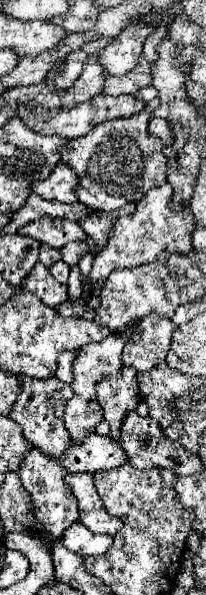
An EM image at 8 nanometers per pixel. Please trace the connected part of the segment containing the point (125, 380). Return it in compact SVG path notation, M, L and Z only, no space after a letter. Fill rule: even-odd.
M120 368L118 374L102 380L96 385L96 394L100 406L104 408L104 420L110 424L110 436L118 440L122 416L126 416L128 410L134 410L140 402L134 368Z

